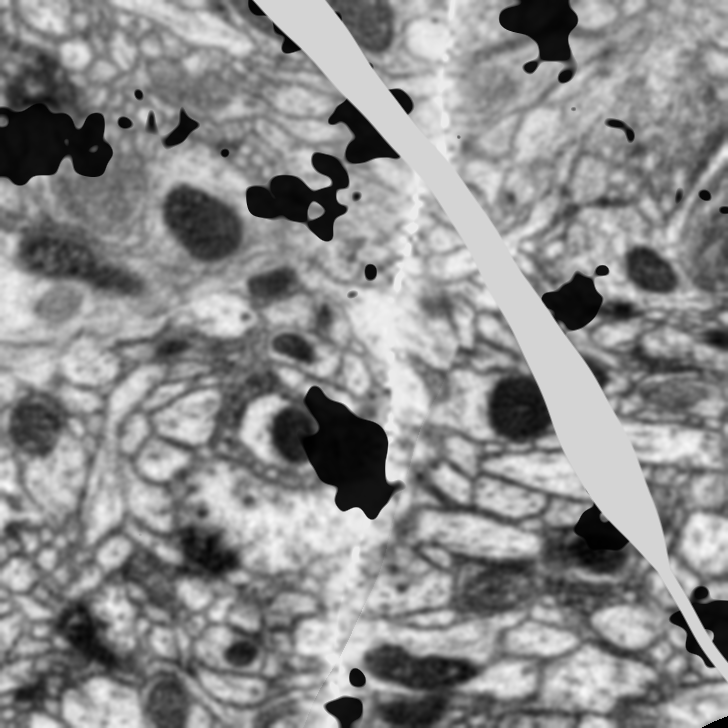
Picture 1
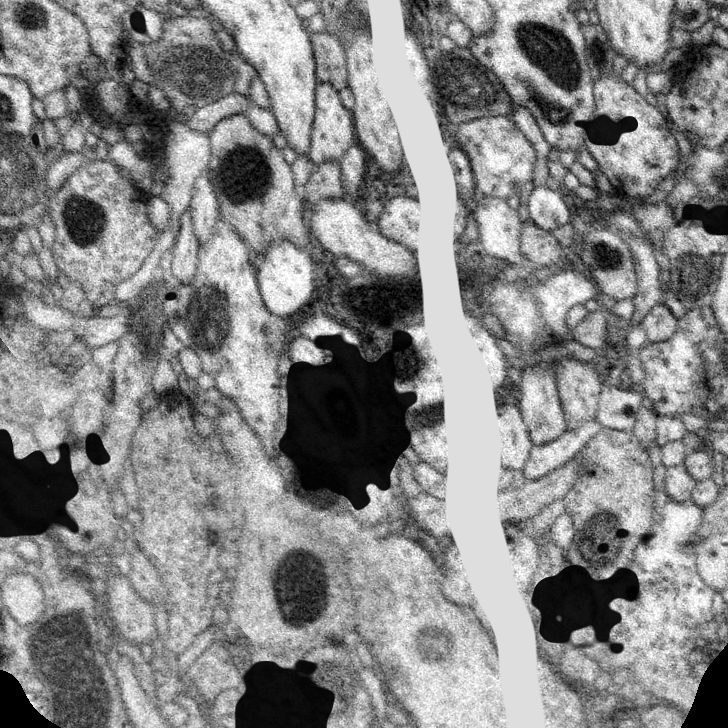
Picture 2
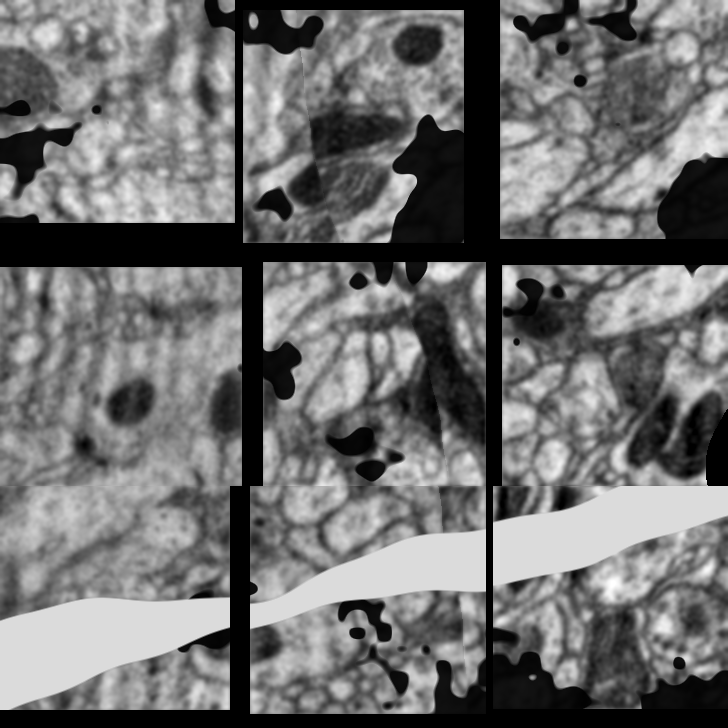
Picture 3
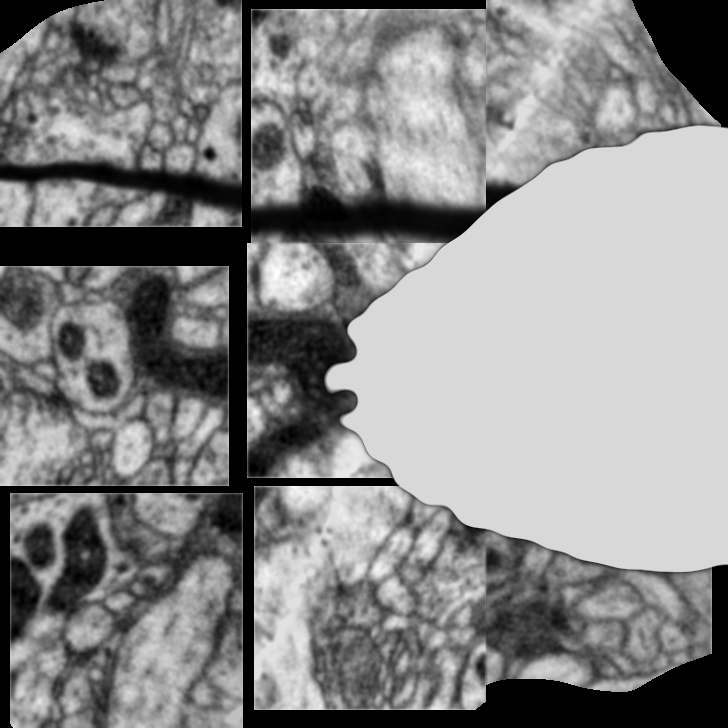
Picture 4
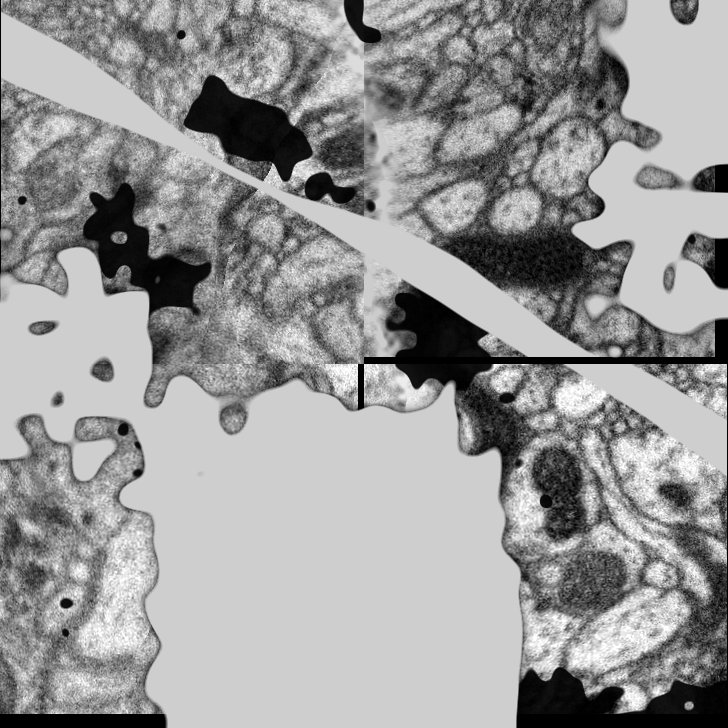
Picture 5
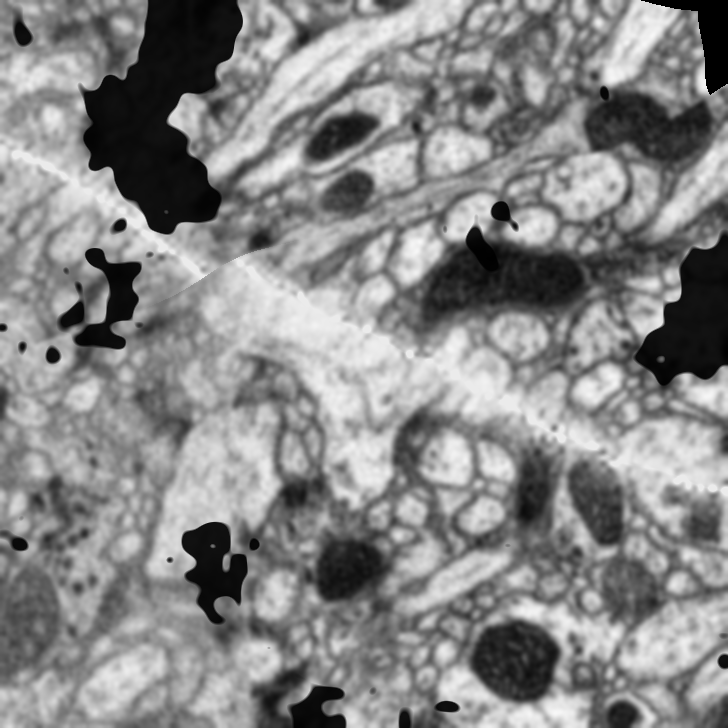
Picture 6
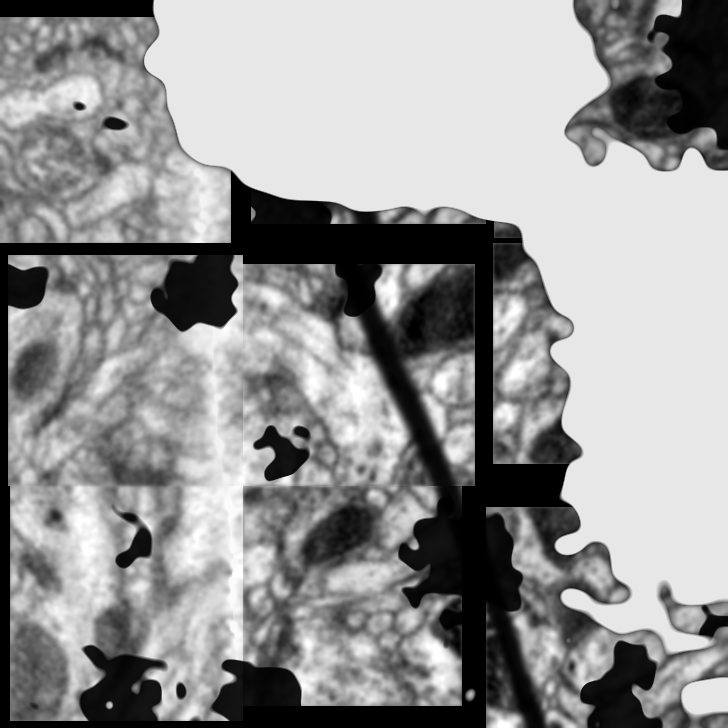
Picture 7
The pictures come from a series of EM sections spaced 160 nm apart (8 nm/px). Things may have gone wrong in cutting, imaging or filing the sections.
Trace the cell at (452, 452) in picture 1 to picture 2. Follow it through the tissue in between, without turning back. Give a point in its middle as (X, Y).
(325, 181)

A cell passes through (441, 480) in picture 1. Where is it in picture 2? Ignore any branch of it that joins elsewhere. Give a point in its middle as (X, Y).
(353, 162)

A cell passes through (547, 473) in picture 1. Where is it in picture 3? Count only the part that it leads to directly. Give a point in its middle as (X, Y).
(717, 126)

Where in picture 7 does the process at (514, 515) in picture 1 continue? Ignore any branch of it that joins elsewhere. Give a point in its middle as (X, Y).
(590, 149)

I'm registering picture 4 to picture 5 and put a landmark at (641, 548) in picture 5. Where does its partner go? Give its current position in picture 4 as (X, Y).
(9, 357)

